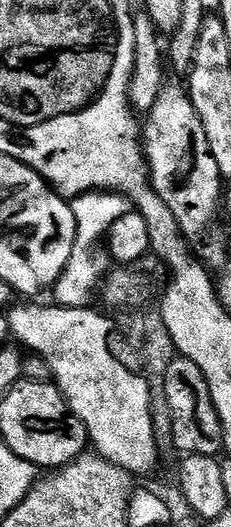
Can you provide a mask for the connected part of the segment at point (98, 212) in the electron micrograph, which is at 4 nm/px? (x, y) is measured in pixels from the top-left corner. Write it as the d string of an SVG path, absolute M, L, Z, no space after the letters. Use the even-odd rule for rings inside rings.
M93 191L73 198L71 207L77 221L75 247L74 251L71 252L69 263L52 288L52 295L54 295L53 302L57 306L78 308L85 307L91 302L89 300L94 289L99 288L110 269L109 254L103 250L101 250L102 252L98 251L98 243L101 244L105 240L111 227L120 218L132 211L132 205L121 194Z

